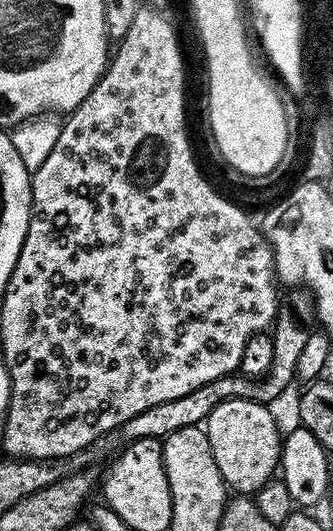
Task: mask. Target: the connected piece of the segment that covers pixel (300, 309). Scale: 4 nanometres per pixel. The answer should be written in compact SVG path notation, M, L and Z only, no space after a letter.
M295 287L288 293L290 293L289 302L286 300L276 310L276 318L271 331L274 339L273 363L270 364L270 369L264 377L232 375L213 379L213 383L205 383L205 387L197 387L197 391L189 391L189 395L181 395L181 399L169 399L169 403L157 403L157 407L149 407L145 411L133 415L133 419L129 419L124 425L119 426L118 436L123 436L124 442L127 443L146 437L162 439L173 435L173 431L181 431L181 427L202 426L213 411L213 407L226 401L245 399L267 405L277 398L285 387L294 382L297 358L301 355L305 343L308 342L308 335L316 320L315 297L312 296L310 290Z

